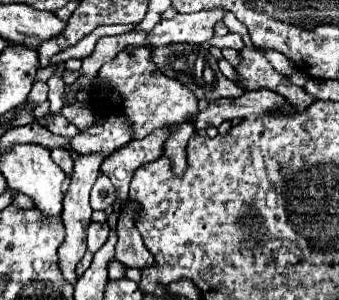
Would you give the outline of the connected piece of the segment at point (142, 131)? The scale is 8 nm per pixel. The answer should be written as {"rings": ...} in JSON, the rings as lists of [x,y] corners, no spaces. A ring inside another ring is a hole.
{"rings":[[[125,47],[115,55],[113,61],[105,63],[99,73],[99,85],[105,89],[105,101],[111,101],[111,97],[117,97],[119,103],[113,103],[115,113],[129,119],[129,131],[131,139],[141,139],[153,133],[153,129],[171,129],[171,137],[163,143],[163,157],[169,157],[173,173],[181,175],[187,169],[187,141],[195,135],[195,117],[199,113],[199,101],[181,85],[181,81],[173,81],[171,77],[165,77],[157,65],[153,65],[149,57],[151,49],[147,47]]]}

